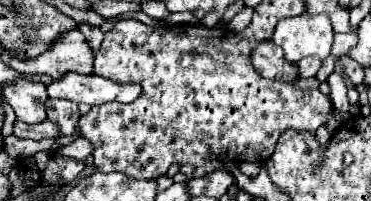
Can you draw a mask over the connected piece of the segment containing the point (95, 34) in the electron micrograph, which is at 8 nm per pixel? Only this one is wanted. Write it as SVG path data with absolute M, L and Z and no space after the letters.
M79 24L79 30L85 34L85 38L87 38L89 46L93 48L93 52L97 52L99 46L101 46L101 40L103 40L101 28L95 28L95 26L91 26L91 24Z

